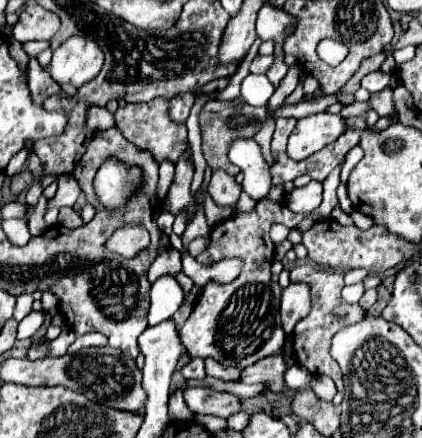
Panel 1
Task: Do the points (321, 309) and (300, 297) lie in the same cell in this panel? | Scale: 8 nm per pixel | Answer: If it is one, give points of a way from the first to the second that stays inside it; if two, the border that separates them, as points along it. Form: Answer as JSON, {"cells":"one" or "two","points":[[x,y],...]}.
{"cells":"two","points":[[291,283],[307,284],[310,289],[311,298],[310,313],[301,322],[298,322],[298,325],[295,327],[295,330],[293,331],[292,338]]}

